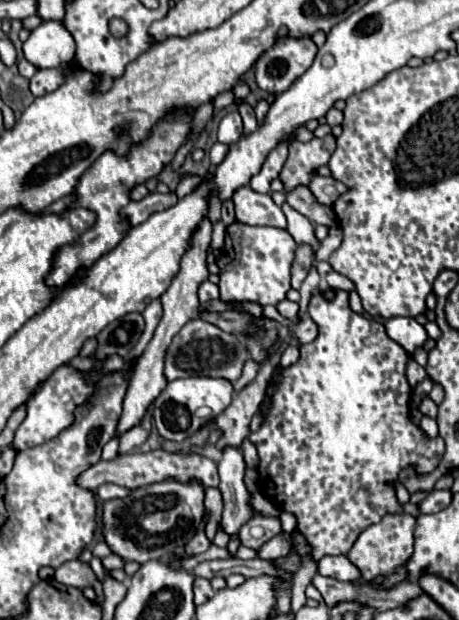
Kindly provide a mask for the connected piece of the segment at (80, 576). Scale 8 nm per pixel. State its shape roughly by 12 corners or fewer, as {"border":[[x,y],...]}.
{"border":[[79,559],[55,569],[59,583],[76,588],[92,587],[103,603],[102,584],[89,563]]}

